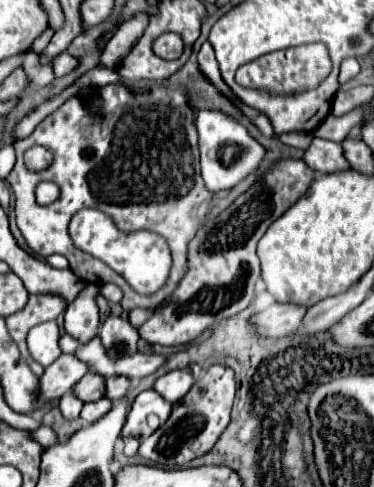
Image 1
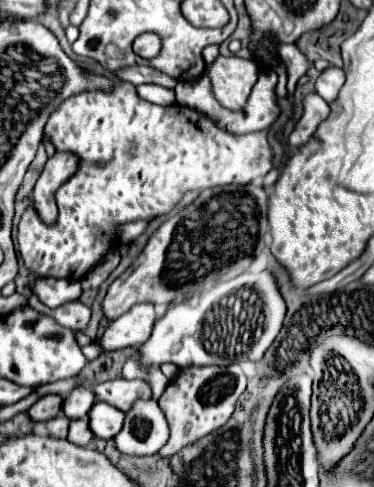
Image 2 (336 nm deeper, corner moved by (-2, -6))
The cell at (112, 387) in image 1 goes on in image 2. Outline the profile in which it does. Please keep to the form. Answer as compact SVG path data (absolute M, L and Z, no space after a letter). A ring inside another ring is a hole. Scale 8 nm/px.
M75 387L65 399L63 399L63 415L67 415L69 419L83 419L89 415L91 407L95 403L95 395L91 389L87 387Z

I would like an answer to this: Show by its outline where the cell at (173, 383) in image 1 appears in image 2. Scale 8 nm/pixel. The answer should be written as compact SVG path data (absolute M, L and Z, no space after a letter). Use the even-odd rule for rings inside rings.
M113 379L113 381L105 381L93 387L95 393L95 401L103 401L113 405L119 411L129 411L133 401L143 397L143 399L151 399L151 389L145 381L127 381L127 379Z

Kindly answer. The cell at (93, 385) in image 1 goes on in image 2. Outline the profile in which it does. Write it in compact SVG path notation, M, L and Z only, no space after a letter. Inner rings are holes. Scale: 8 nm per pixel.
M45 395L27 411L27 415L33 423L49 421L51 417L55 417L61 411L61 401L63 399L59 395Z

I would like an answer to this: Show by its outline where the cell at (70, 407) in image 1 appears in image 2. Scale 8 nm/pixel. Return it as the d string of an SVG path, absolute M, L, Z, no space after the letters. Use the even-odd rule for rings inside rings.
M57 415L55 419L47 421L47 431L49 431L51 437L65 439L67 437L67 429L69 429L69 419L65 415Z

